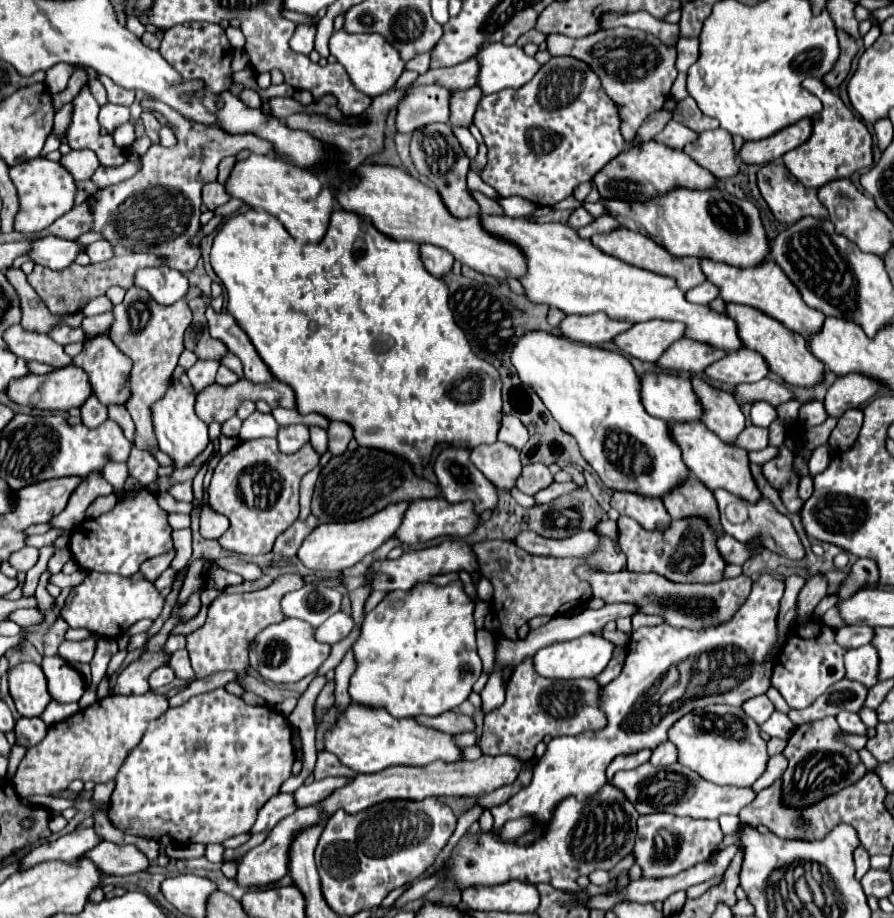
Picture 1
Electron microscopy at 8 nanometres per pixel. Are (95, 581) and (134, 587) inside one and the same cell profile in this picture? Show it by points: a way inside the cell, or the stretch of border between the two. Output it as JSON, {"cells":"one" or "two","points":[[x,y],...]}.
{"cells":"one","points":[[125,600]]}

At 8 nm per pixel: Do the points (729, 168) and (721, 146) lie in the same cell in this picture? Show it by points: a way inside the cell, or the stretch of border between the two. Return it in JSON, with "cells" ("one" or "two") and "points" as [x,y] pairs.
{"cells":"one","points":[[722,157]]}

